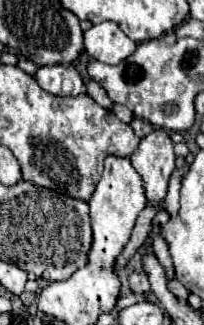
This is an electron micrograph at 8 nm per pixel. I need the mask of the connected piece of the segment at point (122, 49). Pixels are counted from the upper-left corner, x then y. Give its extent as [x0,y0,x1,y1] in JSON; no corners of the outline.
[84,21,136,65]

